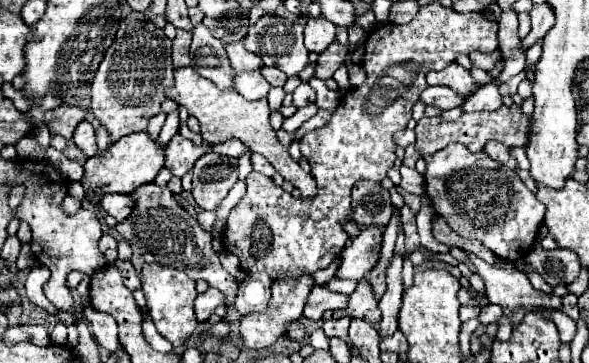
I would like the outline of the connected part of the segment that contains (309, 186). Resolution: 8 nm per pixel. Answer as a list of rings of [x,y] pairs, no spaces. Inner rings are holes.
[[[192,67],[176,69],[174,79],[176,79],[176,83],[174,83],[174,87],[166,89],[166,97],[176,101],[178,105],[186,107],[188,113],[194,115],[200,121],[200,127],[202,127],[200,135],[202,135],[202,139],[206,143],[214,145],[214,143],[224,143],[224,141],[236,137],[242,143],[246,143],[250,147],[250,151],[256,151],[256,153],[264,155],[286,181],[290,181],[296,189],[300,189],[304,199],[314,197],[316,181],[314,181],[314,177],[310,173],[300,169],[300,165],[290,157],[288,149],[278,141],[276,131],[270,127],[270,107],[268,107],[266,99],[248,101],[242,95],[238,95],[236,91],[218,89],[208,79],[198,77],[198,73]]]

